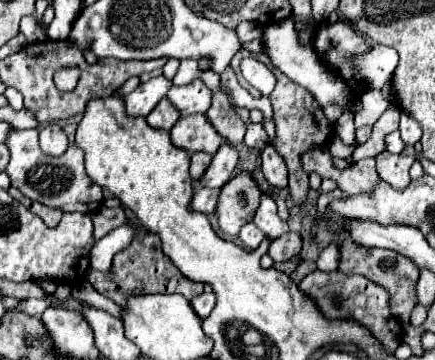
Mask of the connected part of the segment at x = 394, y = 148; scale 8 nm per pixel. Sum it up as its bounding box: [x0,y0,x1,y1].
[384,132,404,154]

